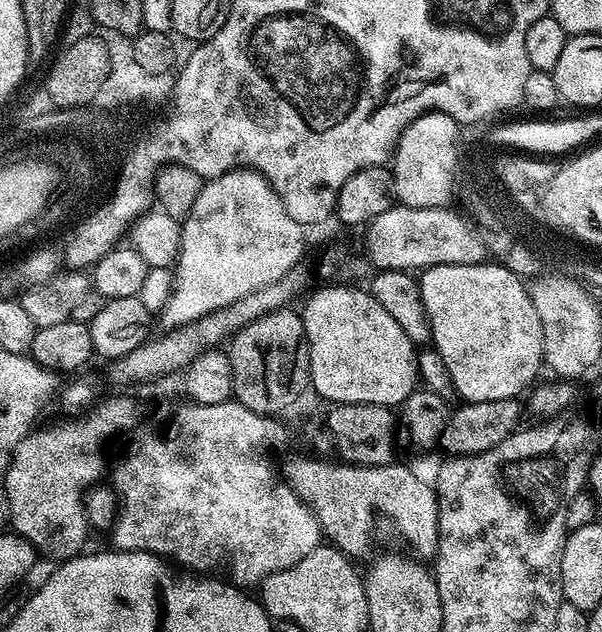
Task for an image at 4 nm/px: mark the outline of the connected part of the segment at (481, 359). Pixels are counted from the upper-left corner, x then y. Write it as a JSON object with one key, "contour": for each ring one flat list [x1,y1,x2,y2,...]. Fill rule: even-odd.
{"contour":[[497,261,476,265,436,265,421,272,420,286,430,322,432,347,443,358,457,394,465,402,513,399,521,396,521,391,525,392,535,382,533,379,537,377,538,370,544,367,544,337,536,305,532,305,527,284,519,276,513,275]]}

